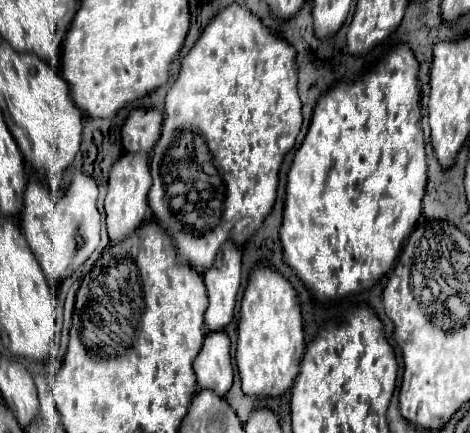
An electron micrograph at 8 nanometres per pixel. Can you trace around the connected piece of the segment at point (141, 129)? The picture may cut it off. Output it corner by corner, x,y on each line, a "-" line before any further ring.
155,108
133,110
121,130
123,148
127,152
151,152
161,136
163,114

